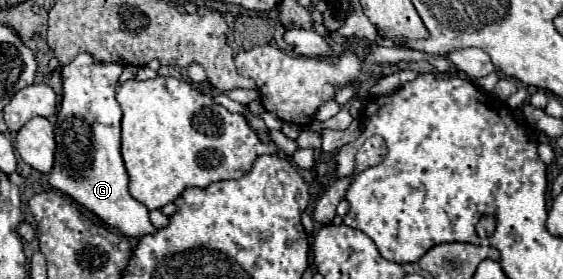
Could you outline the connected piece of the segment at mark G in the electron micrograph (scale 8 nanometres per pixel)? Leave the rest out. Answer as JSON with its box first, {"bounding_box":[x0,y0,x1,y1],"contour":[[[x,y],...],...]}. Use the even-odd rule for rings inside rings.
{"bounding_box":[50,53,156,237],"contour":[[[90,53],[76,55],[68,65],[62,65],[62,101],[56,115],[56,165],[50,173],[50,185],[70,195],[76,203],[96,213],[108,225],[120,229],[126,237],[144,237],[156,233],[156,227],[148,219],[148,209],[128,193],[128,173],[120,155],[120,119],[122,111],[114,99],[118,77],[122,73],[120,63],[96,63]]]}

